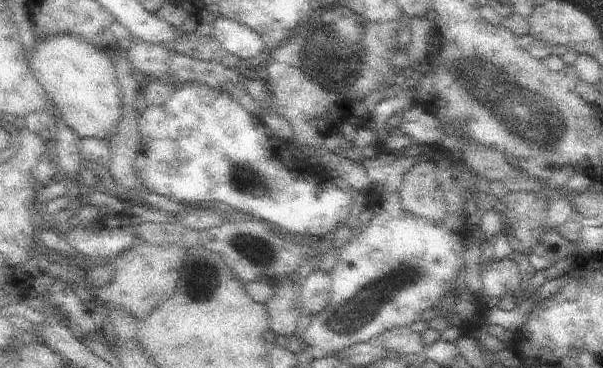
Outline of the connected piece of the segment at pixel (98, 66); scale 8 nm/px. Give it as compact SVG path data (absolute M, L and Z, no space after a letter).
M70 33L37 41L32 57L27 60L38 83L58 105L60 120L78 133L80 138L110 140L122 119L122 92L117 67L109 48L88 43Z

